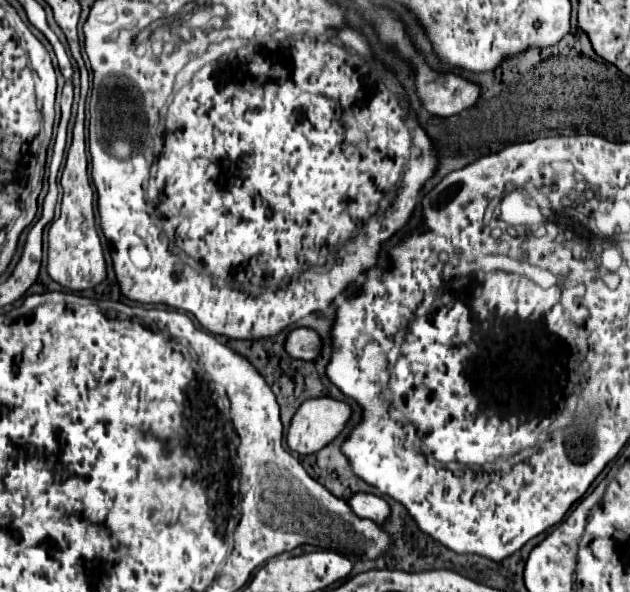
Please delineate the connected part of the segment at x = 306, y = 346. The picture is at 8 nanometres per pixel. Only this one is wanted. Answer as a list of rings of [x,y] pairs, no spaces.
[[[296,328],[288,334],[286,352],[300,360],[316,360],[322,348],[322,338],[312,328]]]

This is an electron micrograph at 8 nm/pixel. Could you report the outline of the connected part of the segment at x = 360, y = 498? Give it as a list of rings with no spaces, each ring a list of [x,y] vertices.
[[[354,494],[348,504],[360,518],[370,518],[376,524],[384,524],[390,518],[390,506],[382,496],[376,494]]]

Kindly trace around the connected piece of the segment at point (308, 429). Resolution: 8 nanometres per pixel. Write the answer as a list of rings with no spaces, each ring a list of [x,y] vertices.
[[[310,398],[292,418],[288,446],[300,454],[314,454],[330,444],[352,416],[352,406],[334,398]]]

